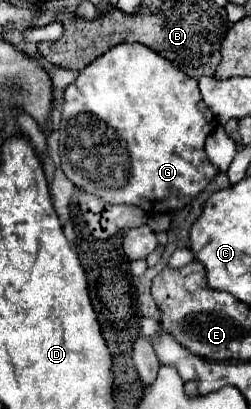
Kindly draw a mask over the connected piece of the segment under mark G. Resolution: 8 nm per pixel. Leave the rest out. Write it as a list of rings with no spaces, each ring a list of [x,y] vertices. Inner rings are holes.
[[[121,43],[87,65],[65,89],[59,127],[61,169],[73,185],[105,199],[109,205],[137,205],[147,213],[177,211],[189,205],[219,173],[205,153],[205,139],[215,127],[217,119],[203,103],[193,77],[149,47]]]

